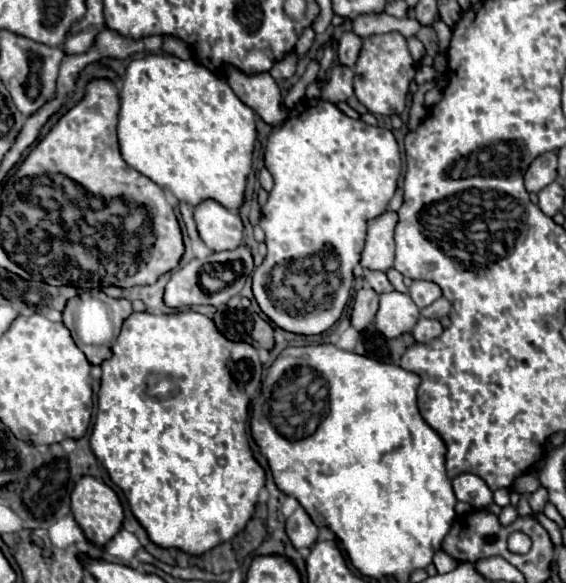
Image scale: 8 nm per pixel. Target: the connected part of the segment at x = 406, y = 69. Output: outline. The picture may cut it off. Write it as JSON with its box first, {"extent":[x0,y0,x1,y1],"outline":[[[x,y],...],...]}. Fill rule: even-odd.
{"extent":[354,32,416,116],"outline":[[[388,32],[388,34],[376,34],[370,38],[364,38],[360,58],[354,66],[356,98],[372,114],[386,114],[386,116],[400,114],[406,106],[408,84],[414,80],[414,74],[416,74],[416,62],[412,60],[406,46],[406,38],[402,34]]]}

